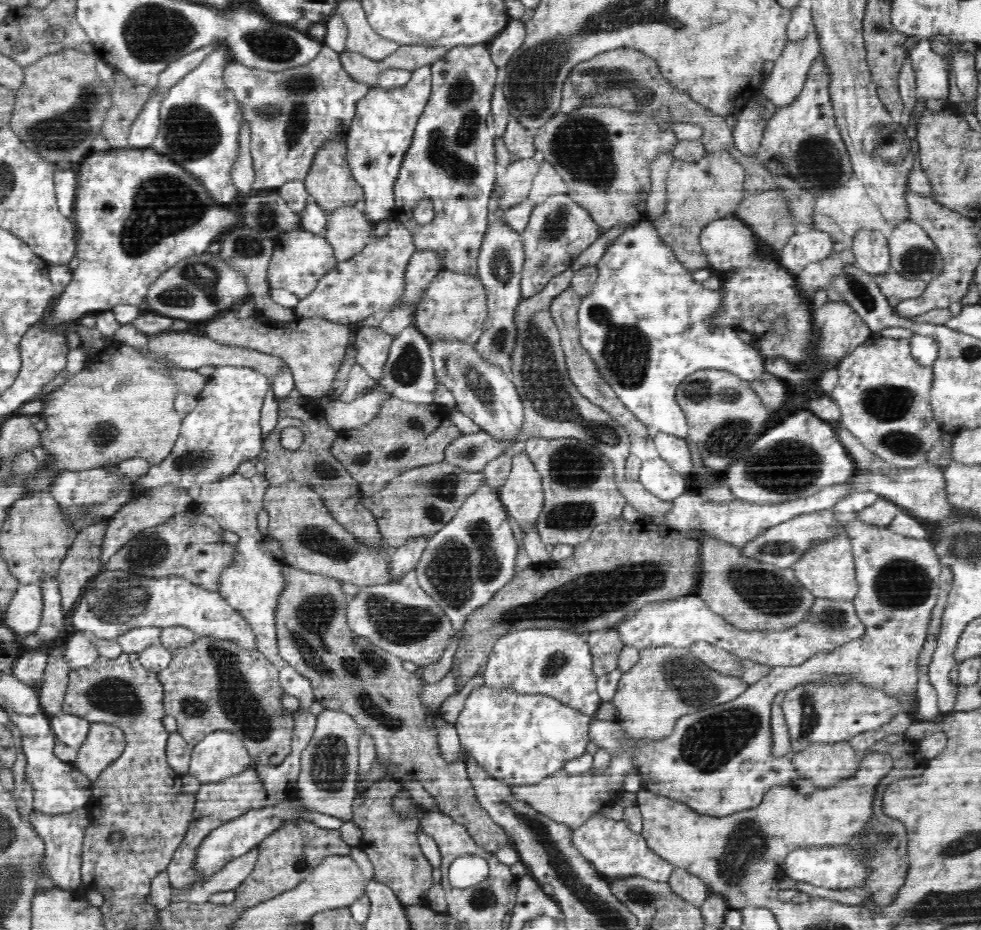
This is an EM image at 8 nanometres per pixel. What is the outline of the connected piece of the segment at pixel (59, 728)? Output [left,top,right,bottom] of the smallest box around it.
[50,711,89,750]

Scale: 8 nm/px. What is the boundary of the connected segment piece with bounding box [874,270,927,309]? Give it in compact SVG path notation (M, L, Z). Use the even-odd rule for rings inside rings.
M888 270L886 274L876 277L880 292L887 297L888 304L896 309L900 300L918 299L926 290L927 283L921 280L906 280L900 274Z

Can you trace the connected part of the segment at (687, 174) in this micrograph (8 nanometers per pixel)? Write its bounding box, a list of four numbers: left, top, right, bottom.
[651,149,748,272]

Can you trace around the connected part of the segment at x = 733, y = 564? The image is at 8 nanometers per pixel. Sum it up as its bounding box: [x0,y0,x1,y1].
[697,540,815,630]

